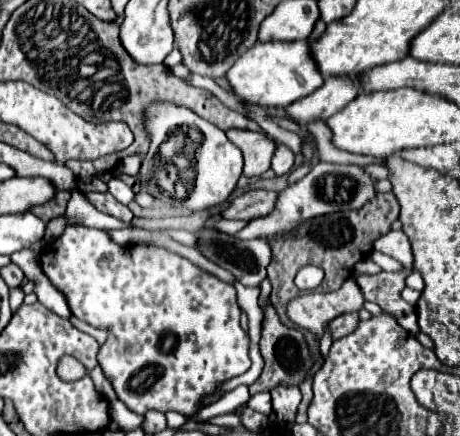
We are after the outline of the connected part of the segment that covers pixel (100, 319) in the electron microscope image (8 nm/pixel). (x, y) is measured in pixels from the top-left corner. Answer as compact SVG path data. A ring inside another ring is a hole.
M69 226L55 242L51 242L39 256L41 260L41 268L43 268L43 274L65 294L67 302L69 302L69 308L73 312L73 316L81 318L83 322L95 326L95 328L103 328L109 332L107 336L107 342L99 348L99 364L105 372L105 376L111 380L117 396L121 402L125 402L125 406L137 414L145 414L147 410L155 408L155 410L161 410L161 412L167 412L167 410L175 410L175 412L181 412L183 416L191 416L193 412L197 412L197 402L213 392L223 380L227 378L233 378L233 376L239 376L243 372L249 370L251 366L251 360L249 360L249 338L245 336L245 332L241 330L239 326L239 318L241 318L241 310L237 306L237 292L231 284L227 282L221 282L217 276L197 268L193 262L189 262L187 258L175 254L175 252L169 252L165 248L157 248L157 246L129 246L129 248L121 248L119 244L111 242L109 236L103 232L103 230L91 230L91 228L83 228L83 226Z

